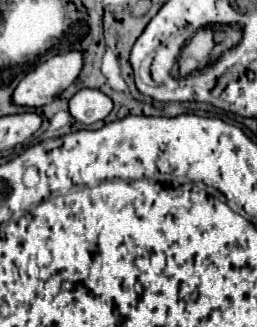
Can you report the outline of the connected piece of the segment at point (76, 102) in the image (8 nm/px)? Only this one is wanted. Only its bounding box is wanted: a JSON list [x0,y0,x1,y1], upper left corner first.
[70,88,112,124]

